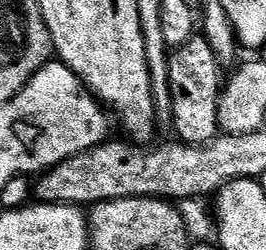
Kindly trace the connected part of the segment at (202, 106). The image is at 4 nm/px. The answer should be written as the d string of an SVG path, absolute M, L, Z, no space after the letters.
M194 37L170 56L171 89L174 114L179 114L178 138L184 144L205 147L220 134L219 97L224 76L219 76L221 64L206 38Z

